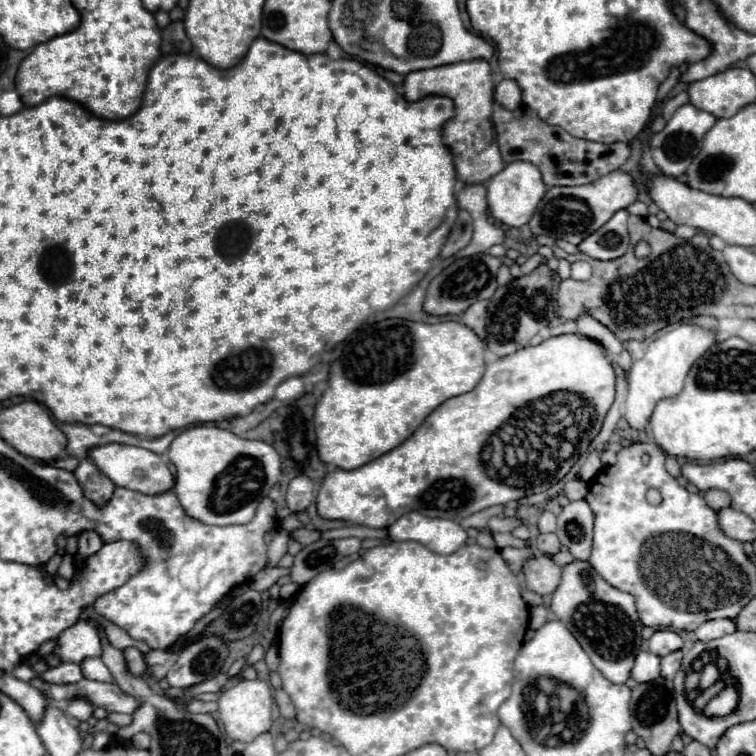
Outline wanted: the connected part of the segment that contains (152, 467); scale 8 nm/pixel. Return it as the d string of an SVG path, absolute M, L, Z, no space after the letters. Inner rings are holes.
M108 443L108 445L100 445L100 447L92 447L88 451L88 457L118 487L126 487L126 489L140 491L146 495L158 495L160 491L170 491L174 487L174 475L170 473L168 465L162 461L160 455L156 455L148 449L132 447L132 445L120 445L120 443Z

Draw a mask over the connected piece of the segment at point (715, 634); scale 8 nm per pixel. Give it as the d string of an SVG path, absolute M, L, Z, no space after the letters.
M712 619L712 621L702 623L694 633L696 633L698 641L712 641L712 639L718 639L720 635L728 635L734 631L736 631L736 627L734 627L732 619Z

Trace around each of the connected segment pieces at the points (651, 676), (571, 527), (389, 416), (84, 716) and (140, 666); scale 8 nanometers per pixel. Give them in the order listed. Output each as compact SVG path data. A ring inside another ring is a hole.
M640 651L636 655L634 667L632 667L632 679L636 683L650 683L660 677L660 657Z
M572 501L558 515L556 535L560 543L578 561L588 561L590 557L592 525L594 525L594 515L586 501Z
M386 319L386 321L378 321L370 327L364 327L356 333L350 335L346 347L344 347L344 353L340 359L336 359L330 367L330 379L328 379L328 389L324 391L324 395L320 397L318 405L316 405L316 413L314 413L314 429L316 429L316 449L318 449L318 455L324 463L330 463L338 469L356 469L356 467L362 467L364 463L370 463L372 459L388 453L390 449L398 447L400 443L404 443L420 425L422 421L438 407L442 405L444 401L448 401L450 397L456 397L456 395L462 395L462 393L468 393L472 391L480 377L484 373L484 343L482 339L466 325L458 323L458 321L442 321L442 323L434 323L434 325L428 325L428 323L414 323L414 321L404 321L404 319Z
M74 697L66 705L66 713L76 717L78 721L88 721L92 717L92 711L94 711L94 705L84 697Z
M128 647L124 649L124 657L126 657L126 663L128 663L128 669L132 675L142 675L146 671L146 661L144 661L144 655L136 649L136 647Z

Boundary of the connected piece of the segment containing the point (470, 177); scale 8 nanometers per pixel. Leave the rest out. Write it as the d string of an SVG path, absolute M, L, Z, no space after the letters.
M474 59L474 61L460 61L444 67L412 71L406 75L404 81L404 97L408 101L418 101L428 95L444 95L450 97L456 105L456 115L444 125L442 137L448 149L454 155L456 175L464 183L484 183L492 179L492 175L504 169L496 133L492 125L492 101L494 101L494 81L488 61Z

